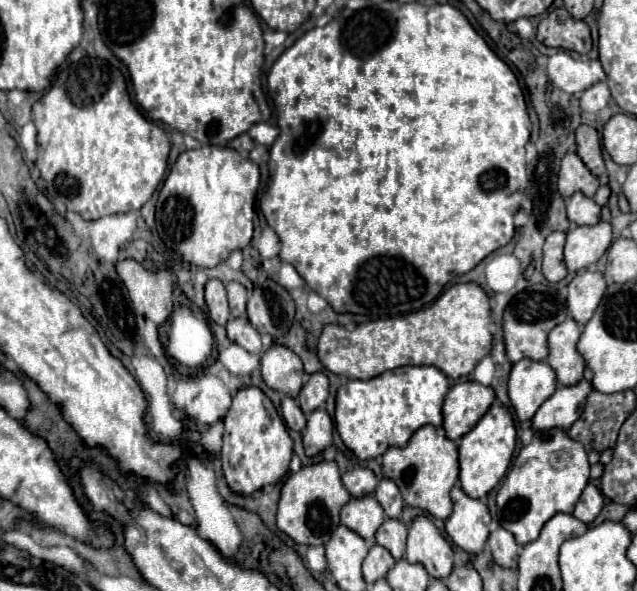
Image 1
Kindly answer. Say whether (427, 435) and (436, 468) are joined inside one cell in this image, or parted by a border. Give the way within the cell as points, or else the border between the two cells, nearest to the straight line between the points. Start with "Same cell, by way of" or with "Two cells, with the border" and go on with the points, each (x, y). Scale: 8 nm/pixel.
Same cell, by way of (430, 443)

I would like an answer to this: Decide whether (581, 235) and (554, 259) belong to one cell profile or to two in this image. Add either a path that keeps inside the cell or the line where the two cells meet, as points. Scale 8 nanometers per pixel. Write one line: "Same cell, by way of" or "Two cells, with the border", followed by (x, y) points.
Two cells, with the border (566, 233), (566, 243), (564, 246), (563, 253), (564, 262), (568, 267), (570, 275)

